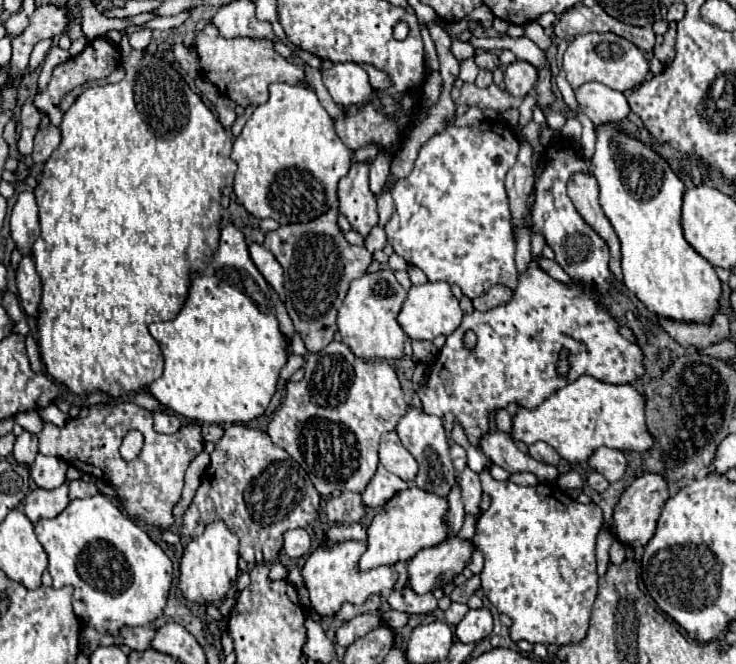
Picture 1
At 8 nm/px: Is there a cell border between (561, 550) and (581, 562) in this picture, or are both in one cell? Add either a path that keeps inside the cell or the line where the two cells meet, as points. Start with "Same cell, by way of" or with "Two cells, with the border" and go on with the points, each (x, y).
Same cell, by way of (570, 552)

